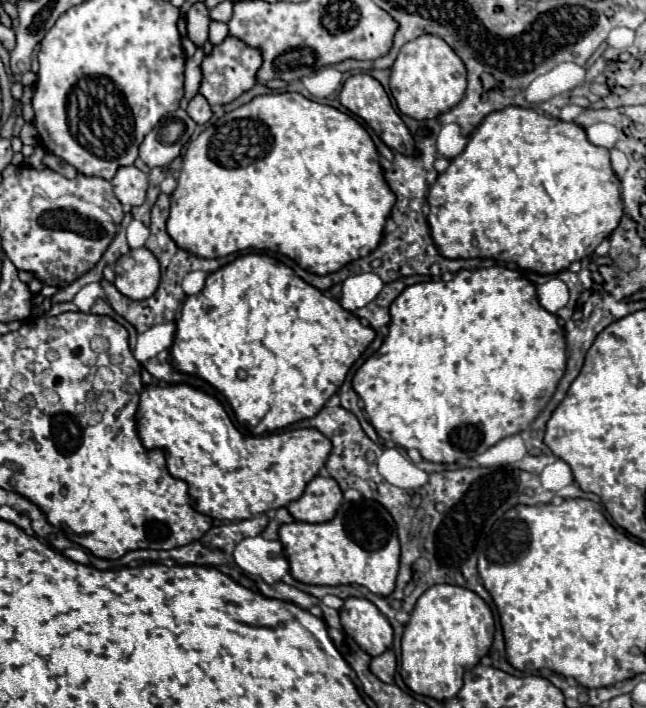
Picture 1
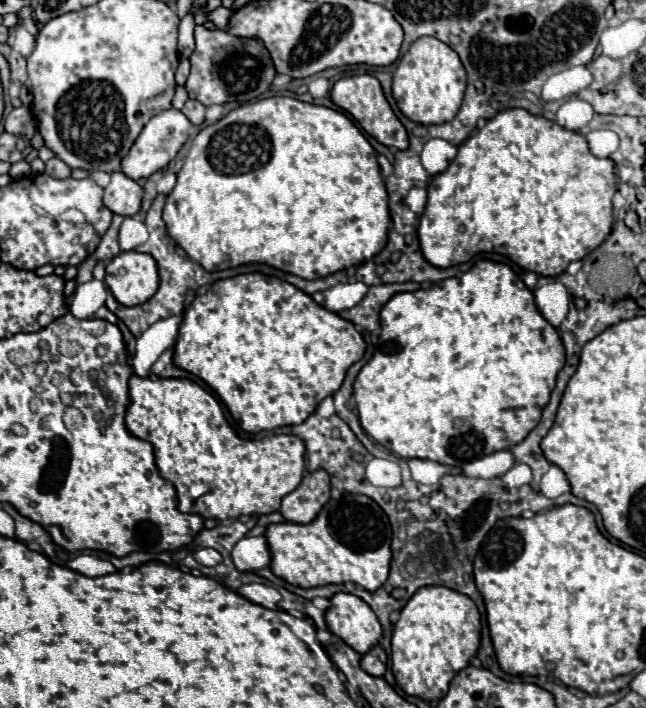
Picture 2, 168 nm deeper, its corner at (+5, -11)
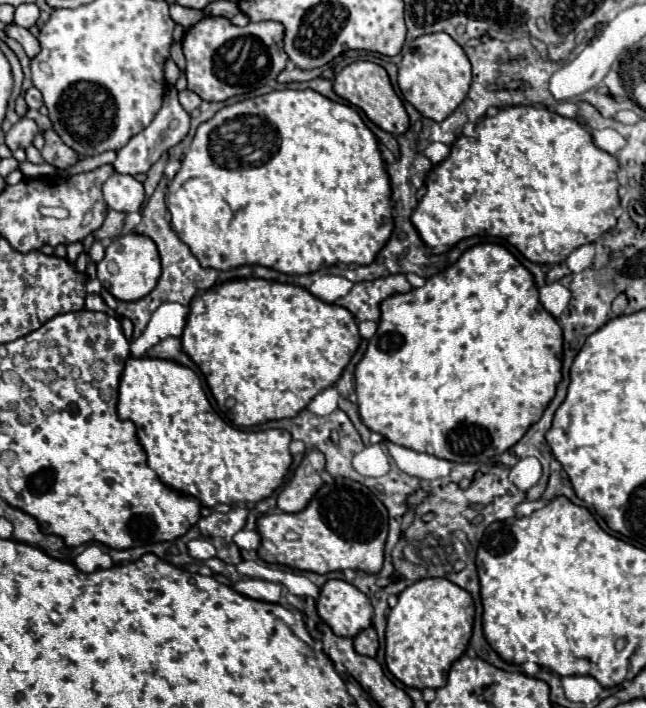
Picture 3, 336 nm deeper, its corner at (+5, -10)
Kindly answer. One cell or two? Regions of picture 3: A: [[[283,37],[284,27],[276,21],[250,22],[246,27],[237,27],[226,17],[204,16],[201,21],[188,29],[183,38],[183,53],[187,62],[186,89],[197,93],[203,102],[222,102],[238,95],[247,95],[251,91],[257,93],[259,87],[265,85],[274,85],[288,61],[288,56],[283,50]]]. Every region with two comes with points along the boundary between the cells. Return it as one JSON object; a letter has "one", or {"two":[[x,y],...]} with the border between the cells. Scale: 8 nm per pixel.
{"A":"one"}

